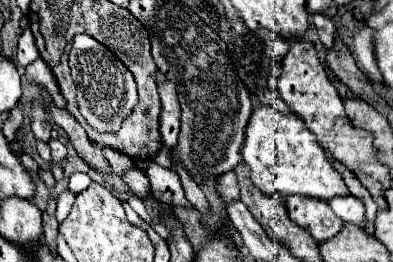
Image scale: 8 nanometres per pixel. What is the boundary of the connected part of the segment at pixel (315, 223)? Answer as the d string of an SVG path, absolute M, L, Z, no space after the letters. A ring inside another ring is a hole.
M287 196L285 198L287 212L293 222L311 232L317 242L325 242L335 236L343 228L343 220L331 212L329 204L323 200L315 200L309 196Z

